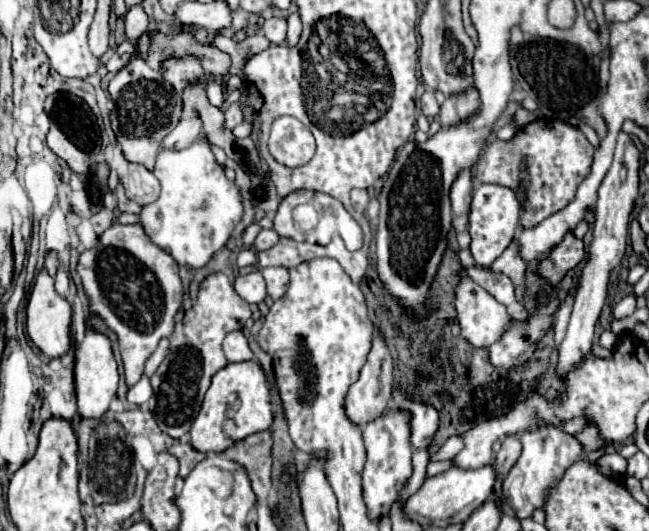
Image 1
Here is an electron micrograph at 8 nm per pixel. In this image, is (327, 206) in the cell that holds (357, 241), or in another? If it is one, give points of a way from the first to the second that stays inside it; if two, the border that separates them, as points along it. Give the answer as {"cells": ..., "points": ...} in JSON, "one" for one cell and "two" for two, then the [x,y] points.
{"cells":"one","points":[[342,220]]}

